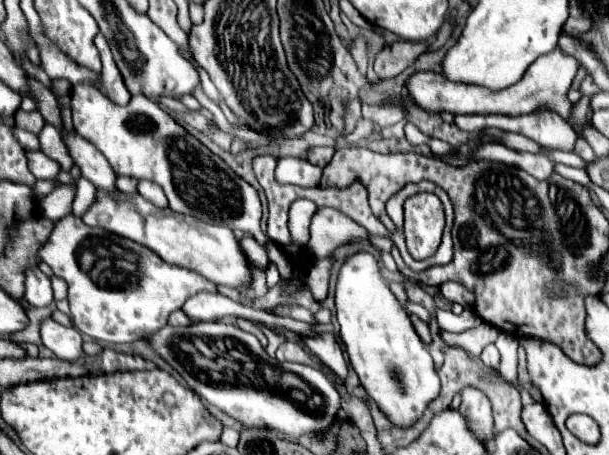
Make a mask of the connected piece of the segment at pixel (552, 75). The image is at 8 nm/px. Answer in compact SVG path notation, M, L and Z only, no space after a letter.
M561 48L551 50L545 56L539 56L525 72L525 76L511 88L493 92L483 86L473 84L461 84L451 82L445 76L439 76L435 72L415 72L409 80L409 94L413 102L423 108L429 114L439 114L441 110L447 110L451 114L505 114L505 116L521 116L521 114L533 114L535 110L543 108L549 112L559 114L565 122L571 122L571 110L573 104L567 98L567 92L573 84L573 78L579 70L579 62L565 54Z

